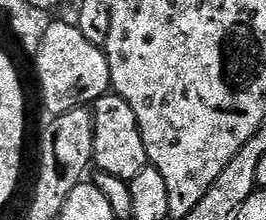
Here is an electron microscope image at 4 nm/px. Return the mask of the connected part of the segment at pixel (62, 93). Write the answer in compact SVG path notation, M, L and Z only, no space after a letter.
M53 21L45 29L41 49L33 53L35 75L39 78L39 95L48 116L64 115L78 107L90 108L101 96L111 91L109 61L104 48L93 45L81 34L74 22Z

